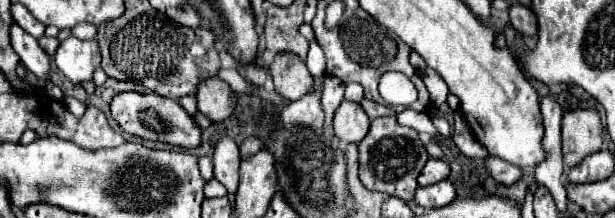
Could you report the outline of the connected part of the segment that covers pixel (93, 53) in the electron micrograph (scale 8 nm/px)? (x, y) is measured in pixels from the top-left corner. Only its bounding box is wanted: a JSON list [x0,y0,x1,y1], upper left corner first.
[53,35,101,85]

